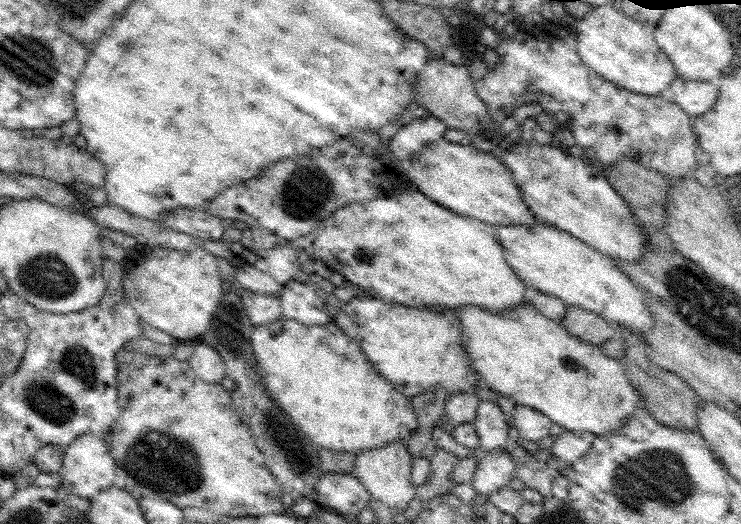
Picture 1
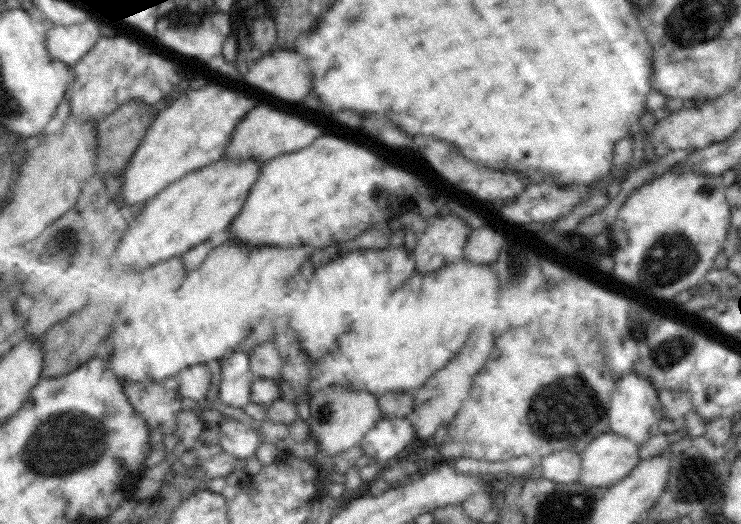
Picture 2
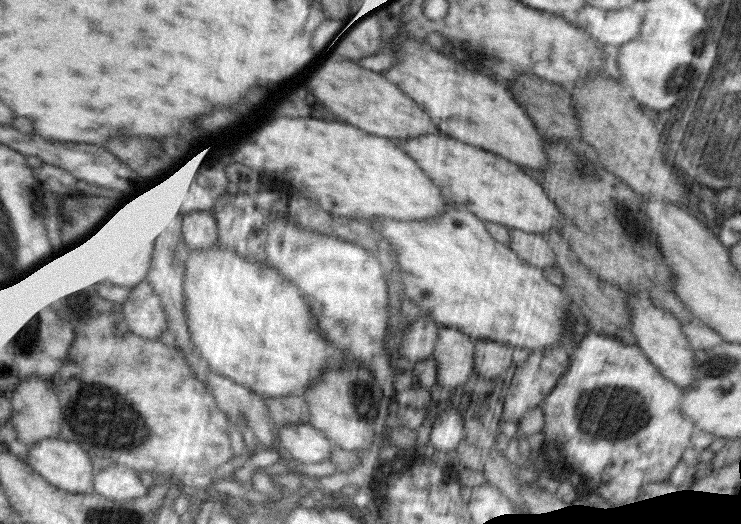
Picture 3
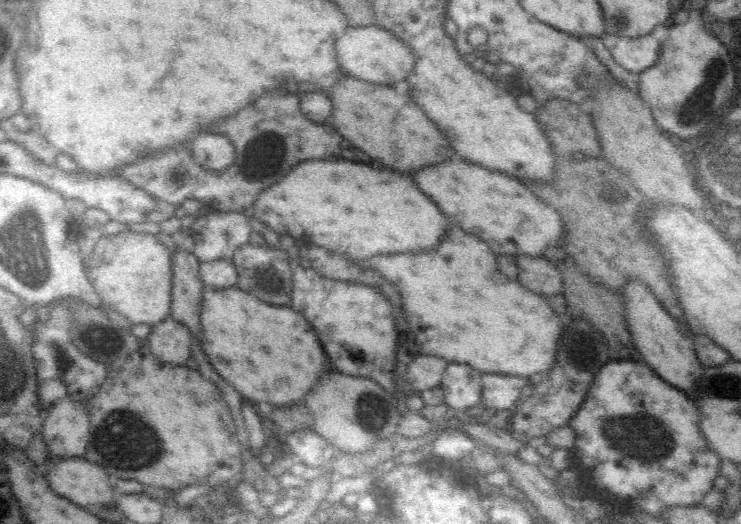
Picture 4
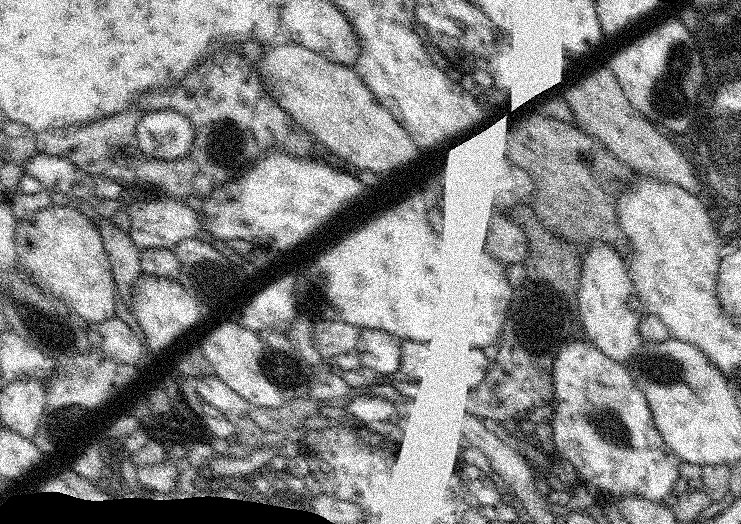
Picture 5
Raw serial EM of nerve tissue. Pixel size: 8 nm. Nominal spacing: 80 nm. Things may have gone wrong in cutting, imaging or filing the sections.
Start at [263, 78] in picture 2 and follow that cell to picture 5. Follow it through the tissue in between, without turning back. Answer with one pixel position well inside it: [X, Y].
[316, 24]

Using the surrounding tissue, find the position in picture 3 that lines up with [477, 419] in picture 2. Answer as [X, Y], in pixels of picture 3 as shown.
[210, 438]

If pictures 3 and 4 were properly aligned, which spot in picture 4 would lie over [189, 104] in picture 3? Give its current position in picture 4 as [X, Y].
[213, 120]

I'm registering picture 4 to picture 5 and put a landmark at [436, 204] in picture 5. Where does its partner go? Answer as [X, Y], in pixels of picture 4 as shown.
[505, 253]

